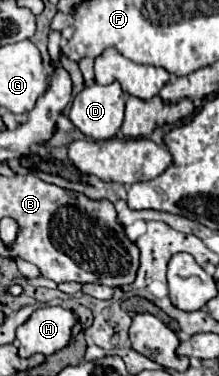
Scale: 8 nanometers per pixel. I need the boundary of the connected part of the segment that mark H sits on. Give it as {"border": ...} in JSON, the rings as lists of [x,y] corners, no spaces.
{"border":[[[41,307],[17,329],[19,355],[53,355],[71,339],[71,327],[77,323],[73,311],[63,307]]]}

